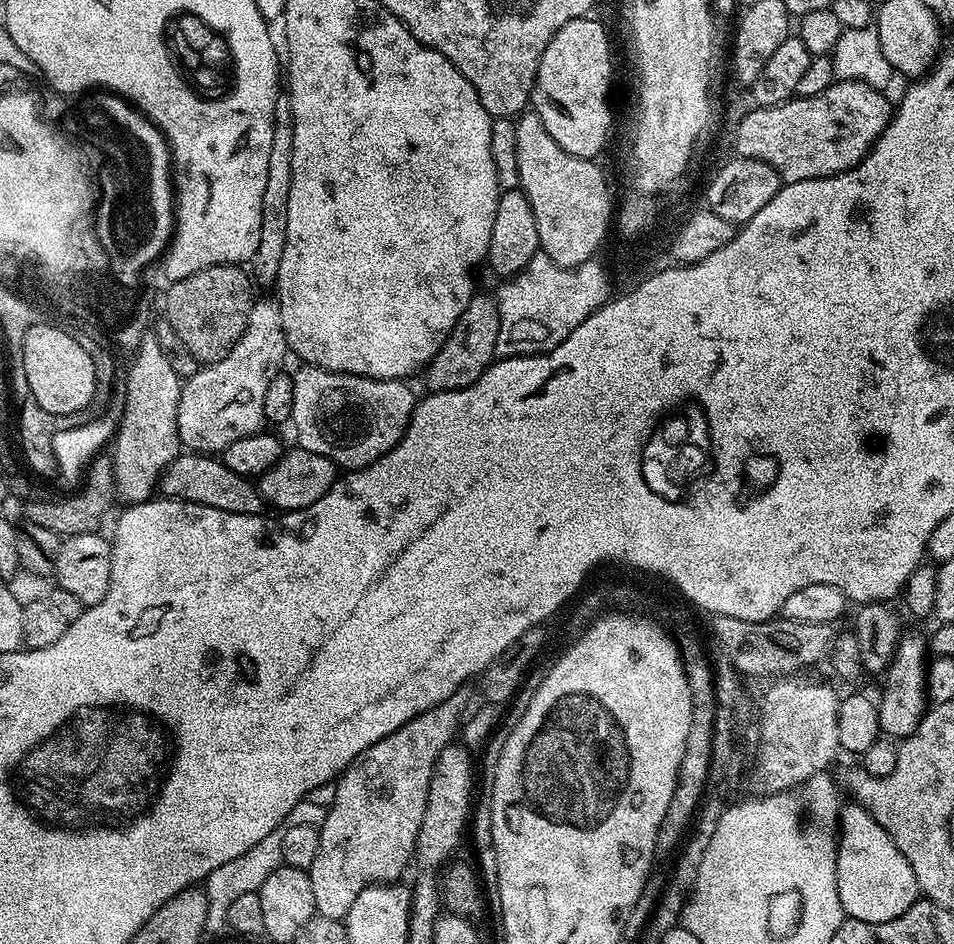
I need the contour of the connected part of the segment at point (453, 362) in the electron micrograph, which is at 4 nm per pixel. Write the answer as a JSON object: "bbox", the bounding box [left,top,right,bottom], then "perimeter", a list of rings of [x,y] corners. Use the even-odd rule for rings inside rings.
{"bbox":[428,295,498,392],"perimeter":[[[473,295],[472,301],[462,310],[462,318],[450,330],[446,342],[438,350],[438,354],[428,363],[429,389],[432,392],[449,392],[459,388],[468,388],[486,371],[489,364],[493,363],[496,356],[496,343],[498,342],[498,306],[491,295]]]}

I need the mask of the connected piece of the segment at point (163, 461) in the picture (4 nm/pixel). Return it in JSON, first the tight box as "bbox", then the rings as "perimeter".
{"bbox":[111,332,182,506],"perimeter":[[[150,332],[140,340],[133,356],[128,376],[124,378],[125,408],[114,435],[115,446],[111,453],[116,494],[128,506],[153,499],[161,474],[182,450],[177,426],[182,380],[174,372],[173,359],[165,354],[156,336]]]}

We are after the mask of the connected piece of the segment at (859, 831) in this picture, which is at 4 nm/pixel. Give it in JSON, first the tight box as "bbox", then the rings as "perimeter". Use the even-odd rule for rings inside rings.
{"bbox":[836,802,921,922],"perimeter":[[[844,802],[838,817],[836,841],[836,881],[838,898],[844,907],[845,917],[862,922],[890,922],[916,903],[921,895],[916,885],[910,862],[894,846],[894,842],[874,822],[874,818],[861,804]]]}

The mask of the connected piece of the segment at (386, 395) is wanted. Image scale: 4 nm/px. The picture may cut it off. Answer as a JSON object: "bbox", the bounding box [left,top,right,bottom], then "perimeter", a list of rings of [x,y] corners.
{"bbox":[291,366,418,470],"perimeter":[[[300,366],[292,376],[294,382],[294,414],[291,427],[296,427],[295,443],[314,454],[330,458],[344,470],[359,470],[382,458],[401,440],[408,428],[412,411],[418,403],[415,396],[402,380],[371,380],[365,376],[351,376],[331,372],[325,368]]]}

